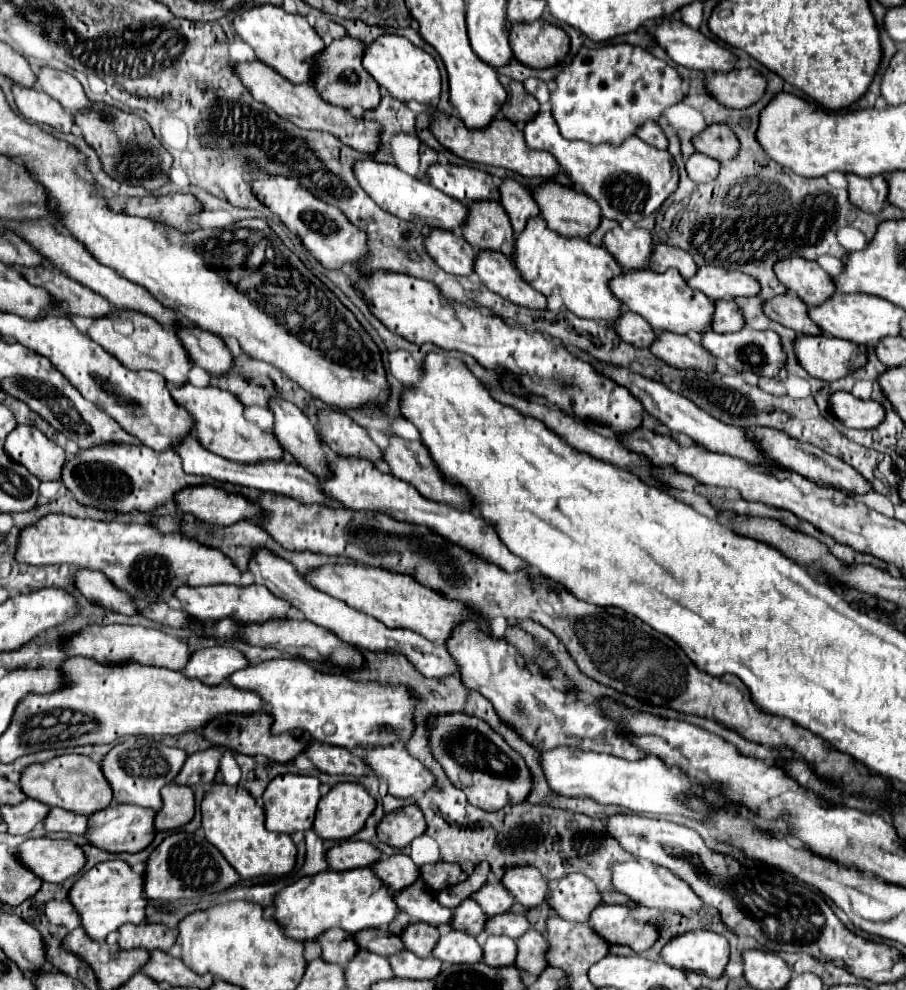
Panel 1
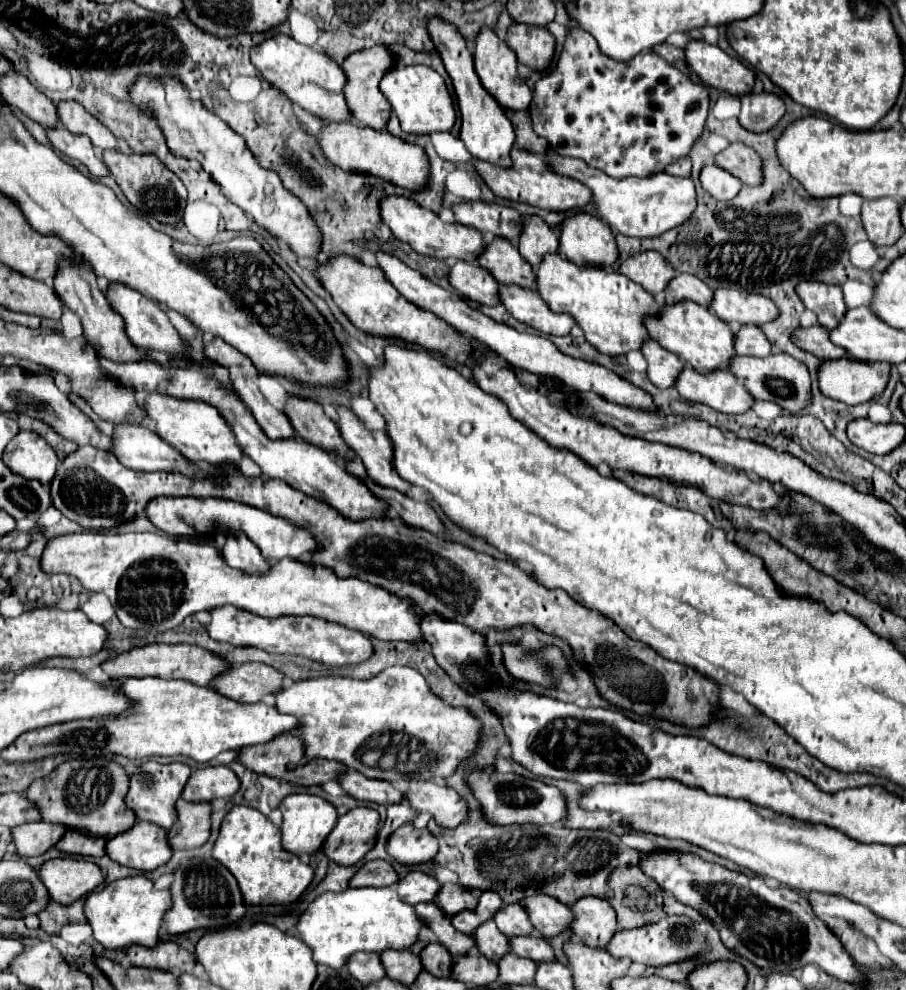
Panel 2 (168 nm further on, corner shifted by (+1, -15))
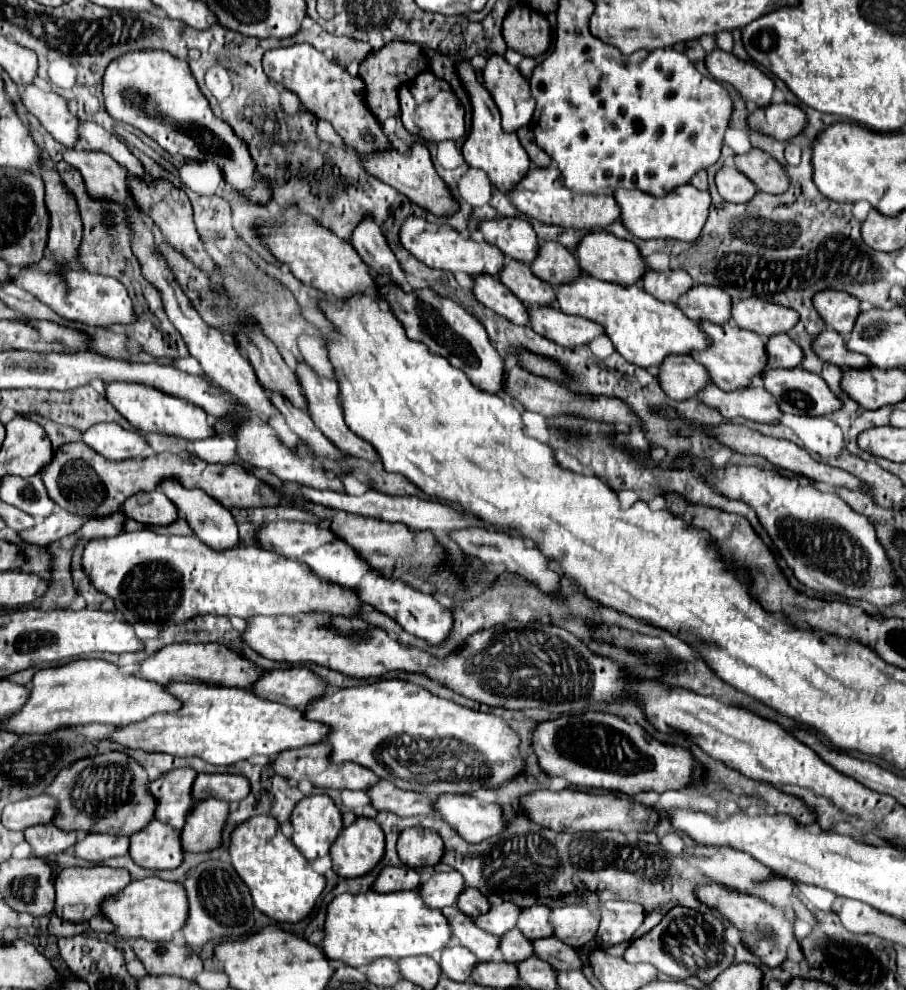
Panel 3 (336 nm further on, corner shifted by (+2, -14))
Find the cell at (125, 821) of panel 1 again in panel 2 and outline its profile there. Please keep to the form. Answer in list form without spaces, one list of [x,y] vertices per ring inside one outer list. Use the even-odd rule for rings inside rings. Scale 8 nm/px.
[[[136,821],[128,831],[108,839],[106,855],[124,867],[152,871],[164,865],[172,851],[162,827],[148,821]]]

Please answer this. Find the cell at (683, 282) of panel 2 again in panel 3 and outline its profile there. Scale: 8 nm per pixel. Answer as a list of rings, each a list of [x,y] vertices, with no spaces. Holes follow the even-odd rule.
[[[695,286],[683,294],[677,306],[695,322],[725,324],[731,320],[731,296],[715,286]]]

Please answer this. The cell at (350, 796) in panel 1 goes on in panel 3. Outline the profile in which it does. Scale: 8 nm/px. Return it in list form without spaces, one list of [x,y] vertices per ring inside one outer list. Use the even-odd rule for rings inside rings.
[[[357,818],[351,826],[343,828],[337,842],[331,846],[333,872],[341,878],[361,878],[369,874],[385,856],[385,836],[381,826],[371,818]]]

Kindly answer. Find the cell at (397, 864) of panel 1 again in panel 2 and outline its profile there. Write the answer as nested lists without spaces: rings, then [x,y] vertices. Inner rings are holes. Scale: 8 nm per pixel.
[[[408,871],[406,875],[400,875],[396,883],[396,891],[400,899],[404,899],[404,903],[410,903],[410,905],[430,903],[430,901],[436,901],[440,883],[422,871]]]

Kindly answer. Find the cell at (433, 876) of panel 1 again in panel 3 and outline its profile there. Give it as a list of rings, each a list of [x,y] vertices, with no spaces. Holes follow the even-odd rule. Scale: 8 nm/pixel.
[[[467,888],[461,896],[459,896],[459,908],[467,914],[467,916],[481,916],[481,914],[485,914],[487,912],[487,906],[491,906],[489,904],[489,898],[483,894],[483,892],[479,892],[479,890],[475,890],[475,888]]]

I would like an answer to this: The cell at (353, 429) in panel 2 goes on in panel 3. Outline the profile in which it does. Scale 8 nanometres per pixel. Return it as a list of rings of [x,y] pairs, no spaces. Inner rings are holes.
[[[297,362],[297,368],[295,368],[295,374],[299,378],[299,384],[301,384],[301,390],[303,390],[303,396],[307,400],[307,412],[311,416],[311,420],[315,422],[315,426],[341,450],[341,452],[347,452],[347,454],[353,454],[353,456],[359,456],[359,458],[365,458],[365,460],[377,460],[377,452],[375,448],[365,442],[363,438],[359,438],[357,434],[353,434],[349,430],[349,426],[345,424],[343,420],[343,410],[341,410],[341,402],[339,402],[339,386],[329,380],[329,378],[321,378],[311,366],[303,364],[303,362]]]

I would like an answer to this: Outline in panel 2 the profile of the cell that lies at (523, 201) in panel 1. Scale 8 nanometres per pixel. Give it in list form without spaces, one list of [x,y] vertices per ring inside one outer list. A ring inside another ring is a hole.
[[[528,215],[522,221],[518,249],[520,249],[520,255],[532,267],[536,267],[546,253],[558,251],[558,235],[554,229],[546,225],[544,219],[540,219],[538,215]]]

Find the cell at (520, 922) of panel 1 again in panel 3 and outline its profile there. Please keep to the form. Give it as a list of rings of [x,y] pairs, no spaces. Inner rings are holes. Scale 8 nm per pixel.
[[[541,938],[535,940],[535,954],[547,960],[557,970],[581,970],[583,960],[577,948],[567,946],[563,940],[557,938]]]

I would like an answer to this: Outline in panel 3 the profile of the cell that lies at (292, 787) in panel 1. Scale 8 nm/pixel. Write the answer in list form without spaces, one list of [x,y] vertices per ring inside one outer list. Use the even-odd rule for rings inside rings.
[[[327,794],[305,796],[293,810],[293,844],[309,858],[323,858],[343,830],[341,810]]]

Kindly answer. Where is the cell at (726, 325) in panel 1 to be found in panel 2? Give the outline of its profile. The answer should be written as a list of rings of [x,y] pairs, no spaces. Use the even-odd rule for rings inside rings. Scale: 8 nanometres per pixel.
[[[740,325],[740,329],[736,331],[736,355],[766,357],[770,355],[770,343],[758,327]]]

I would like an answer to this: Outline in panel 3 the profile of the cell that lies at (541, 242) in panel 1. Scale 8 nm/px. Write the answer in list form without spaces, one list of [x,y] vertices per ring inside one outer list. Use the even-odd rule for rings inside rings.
[[[581,274],[567,286],[557,286],[557,304],[561,312],[583,316],[601,324],[615,344],[615,350],[631,364],[639,368],[661,366],[669,356],[691,354],[695,350],[707,350],[711,346],[709,336],[697,322],[691,322],[675,304],[659,302],[647,294],[641,286],[617,286]]]

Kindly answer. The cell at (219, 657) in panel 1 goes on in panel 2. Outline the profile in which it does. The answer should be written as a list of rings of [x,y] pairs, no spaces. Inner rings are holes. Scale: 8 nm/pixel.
[[[264,663],[230,665],[220,677],[214,677],[214,689],[240,703],[256,703],[266,695],[274,695],[282,687],[284,675]]]

